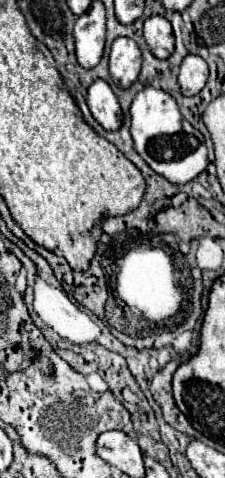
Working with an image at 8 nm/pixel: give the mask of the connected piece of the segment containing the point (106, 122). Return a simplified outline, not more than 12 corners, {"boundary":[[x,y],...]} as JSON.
{"boundary":[[93,81],[87,105],[105,131],[121,127],[123,113],[107,81]]}

